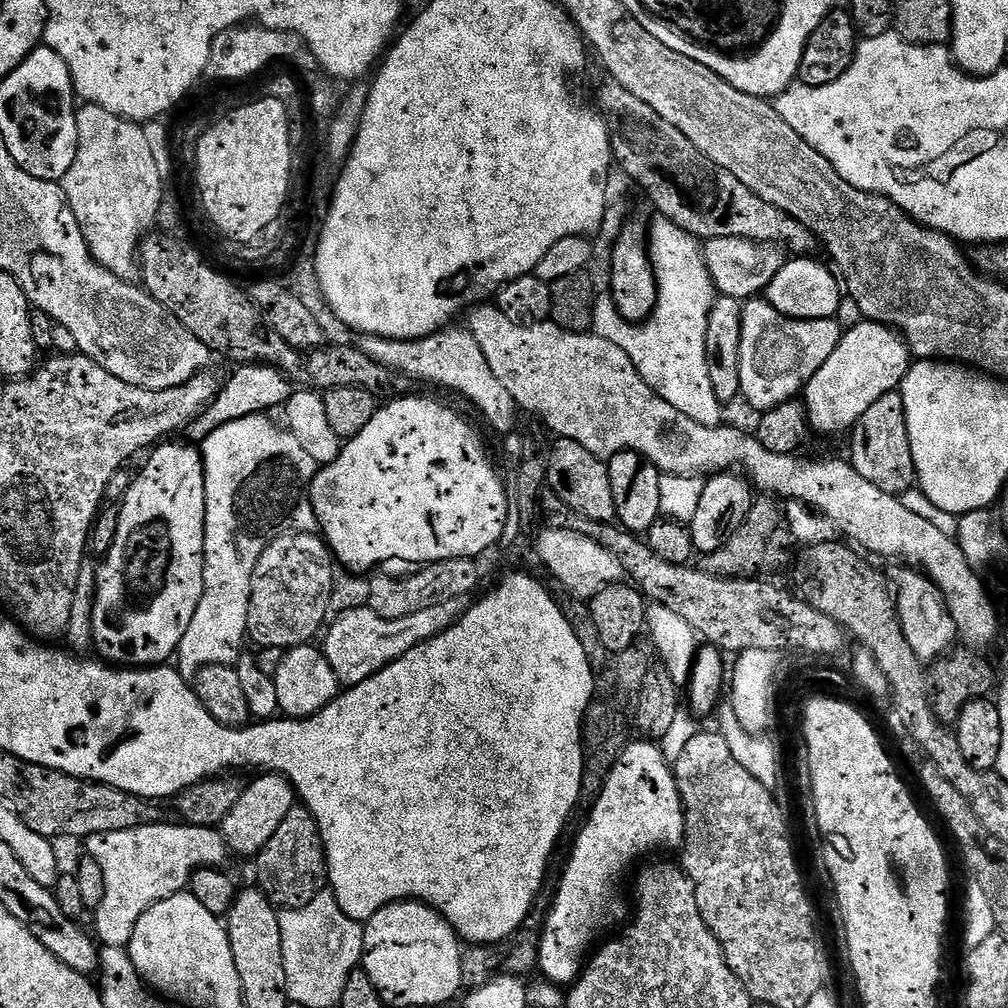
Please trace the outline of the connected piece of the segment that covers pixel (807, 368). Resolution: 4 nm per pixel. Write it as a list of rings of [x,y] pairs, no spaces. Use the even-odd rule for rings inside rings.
[[[753,298],[744,304],[742,314],[742,346],[740,347],[740,373],[742,374],[741,397],[752,408],[767,410],[785,404],[788,400],[799,397],[804,388],[822,370],[826,358],[834,354],[834,346],[838,346],[842,335],[839,319],[831,320],[795,320],[784,316],[766,298]]]

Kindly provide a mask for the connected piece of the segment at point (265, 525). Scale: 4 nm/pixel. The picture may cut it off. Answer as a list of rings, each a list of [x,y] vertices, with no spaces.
[[[268,414],[238,418],[238,422],[226,422],[226,426],[218,426],[214,434],[204,439],[204,589],[198,602],[198,610],[194,610],[194,618],[190,618],[186,634],[182,634],[178,653],[178,668],[181,673],[195,674],[211,664],[235,665],[242,655],[240,647],[246,644],[252,575],[254,566],[258,566],[258,558],[266,550],[266,546],[270,546],[270,542],[274,542],[279,536],[287,536],[289,532],[317,531],[311,490],[318,465],[302,450],[288,428],[279,428],[272,419]]]

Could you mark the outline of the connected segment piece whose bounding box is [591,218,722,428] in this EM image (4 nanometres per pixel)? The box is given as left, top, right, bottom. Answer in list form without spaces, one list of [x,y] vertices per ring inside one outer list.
[[[656,218],[656,221],[652,224],[652,228],[650,224],[650,231],[646,236],[646,247],[648,249],[648,256],[652,259],[652,269],[656,275],[656,289],[658,290],[658,298],[656,299],[656,305],[654,306],[652,315],[643,321],[643,323],[624,320],[622,314],[614,306],[611,295],[600,294],[592,301],[591,331],[595,335],[606,338],[606,342],[614,342],[614,346],[618,346],[618,350],[626,350],[626,358],[630,358],[630,362],[634,362],[634,366],[638,370],[638,374],[646,382],[646,386],[650,386],[650,390],[654,390],[662,398],[666,398],[666,402],[670,402],[670,406],[674,406],[674,410],[682,410],[682,414],[686,414],[686,418],[694,418],[694,422],[702,422],[706,426],[715,428],[721,423],[720,412],[722,412],[722,406],[718,402],[718,398],[714,398],[714,389],[710,387],[710,373],[706,371],[706,322],[708,321],[708,315],[714,306],[718,293],[712,284],[710,270],[706,270],[701,241],[691,236],[686,230],[682,230],[674,222],[663,218]]]

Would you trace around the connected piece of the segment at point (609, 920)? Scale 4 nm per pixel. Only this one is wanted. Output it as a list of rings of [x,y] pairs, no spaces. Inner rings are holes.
[[[629,743],[623,754],[616,759],[616,765],[610,770],[600,795],[595,797],[593,804],[596,805],[593,806],[588,821],[581,826],[580,833],[572,844],[572,857],[569,858],[568,865],[560,876],[560,885],[552,896],[552,908],[548,911],[540,934],[538,968],[543,979],[557,986],[571,986],[576,983],[576,977],[580,975],[590,949],[597,943],[596,935],[606,931],[619,918],[620,904],[616,901],[616,887],[619,886],[624,871],[647,852],[656,852],[659,848],[679,849],[683,845],[684,804],[680,800],[673,765],[655,743],[644,743],[648,744]]]

